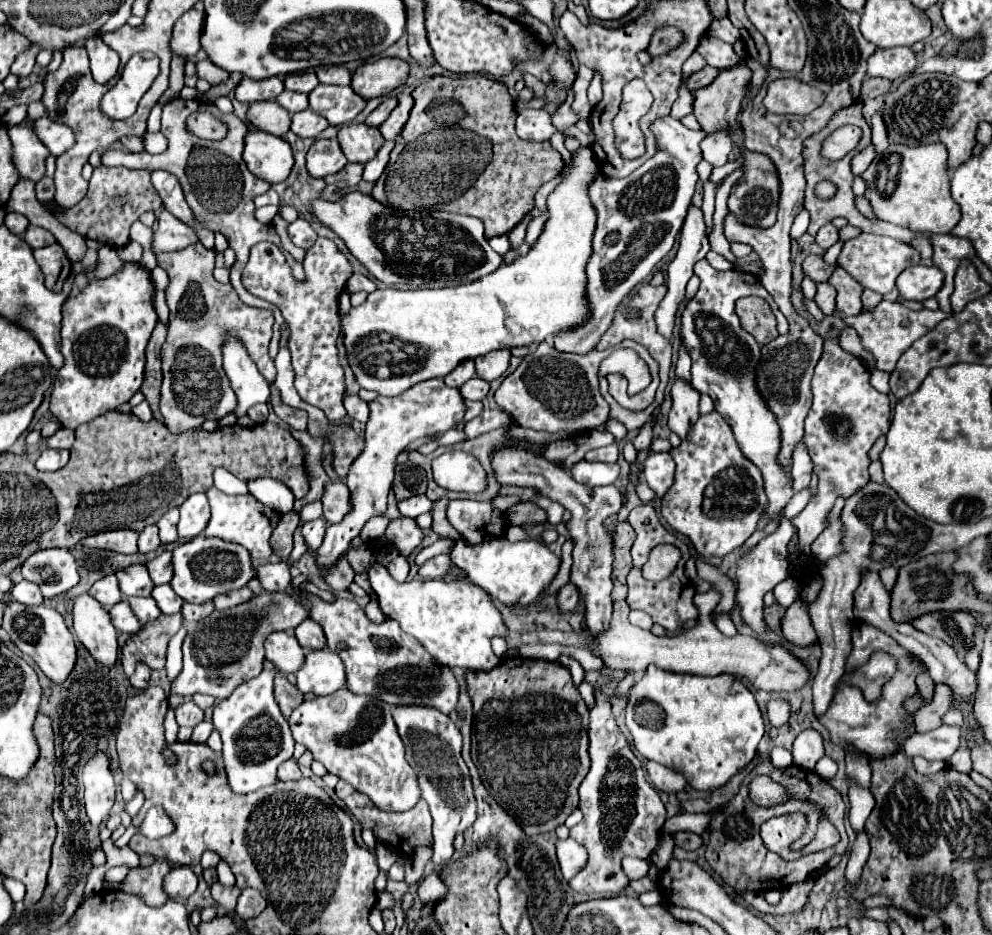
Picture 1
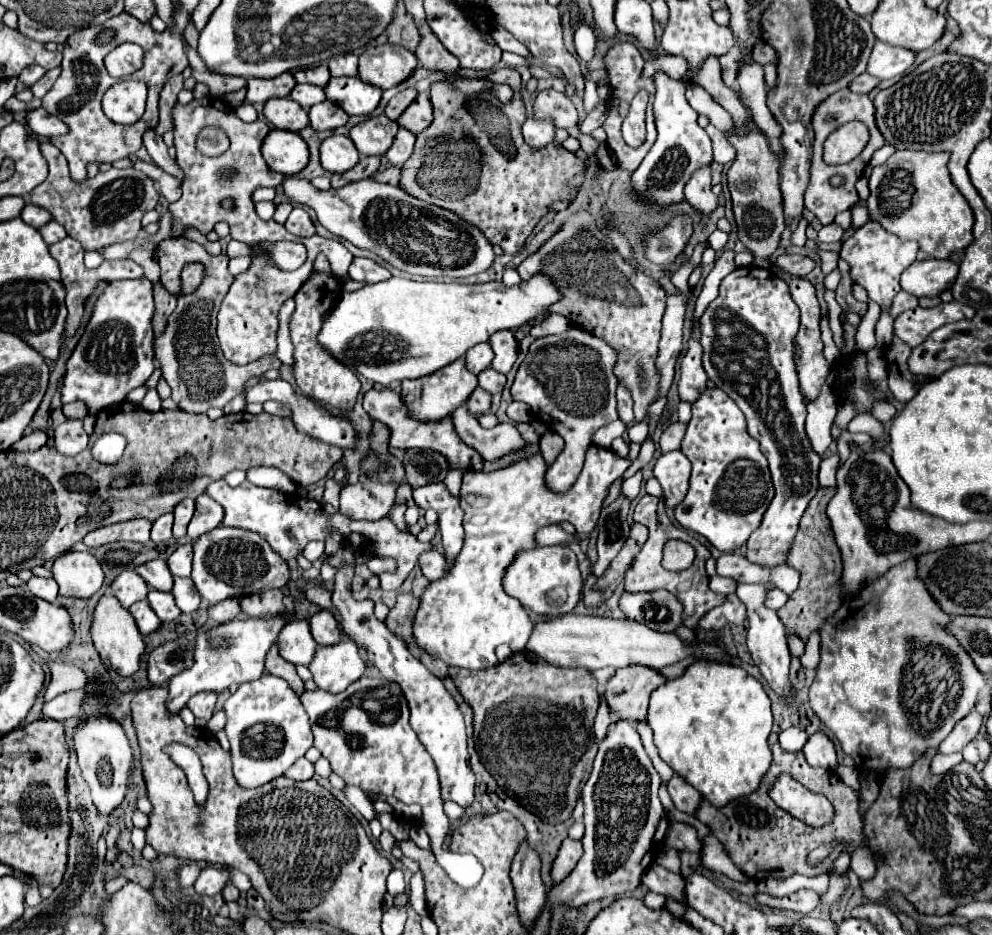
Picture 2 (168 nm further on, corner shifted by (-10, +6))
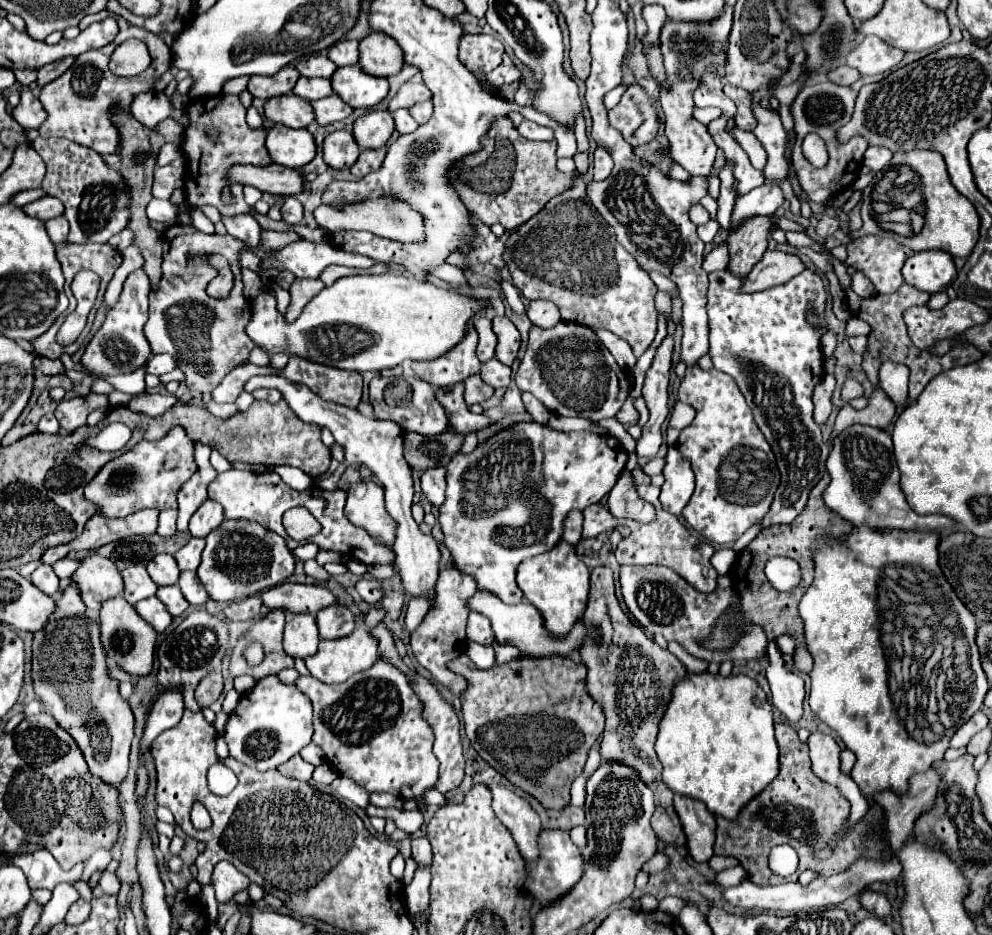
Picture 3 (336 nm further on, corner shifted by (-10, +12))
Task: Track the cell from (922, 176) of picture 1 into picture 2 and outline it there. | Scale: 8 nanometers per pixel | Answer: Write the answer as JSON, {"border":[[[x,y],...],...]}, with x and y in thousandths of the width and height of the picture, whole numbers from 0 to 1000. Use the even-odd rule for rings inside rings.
{"border":[[[903,161],[891,176],[881,179],[876,189],[877,211],[873,213],[875,230],[879,236],[887,239],[893,247],[909,253],[925,258],[927,268],[942,277],[956,277],[960,271],[970,271],[980,258],[980,224],[976,215],[970,211],[970,206],[962,200],[958,185],[956,185],[956,164],[933,164],[933,161]],[[899,181],[913,181],[917,183],[921,191],[921,211],[919,219],[909,226],[907,230],[895,232],[887,226],[887,201],[888,195]]]}

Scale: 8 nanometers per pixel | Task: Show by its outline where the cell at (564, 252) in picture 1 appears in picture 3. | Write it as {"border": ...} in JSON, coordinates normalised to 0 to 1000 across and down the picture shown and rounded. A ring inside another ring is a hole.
{"border":[[[359,294],[327,307],[294,348],[288,348],[278,333],[276,316],[262,313],[254,320],[256,339],[248,356],[268,378],[290,375],[292,380],[361,399],[385,397],[409,384],[435,386],[450,380],[468,363],[472,343],[492,326],[488,320],[470,318],[413,294]]]}

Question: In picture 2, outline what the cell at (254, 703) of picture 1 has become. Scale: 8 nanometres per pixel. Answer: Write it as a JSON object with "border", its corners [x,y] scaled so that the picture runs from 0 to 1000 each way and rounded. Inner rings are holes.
{"border":[[[266,720],[258,728],[244,730],[226,752],[226,758],[230,765],[226,782],[232,793],[236,831],[242,842],[262,842],[286,829],[286,825],[315,799],[317,788],[308,760],[298,739],[282,724]]]}

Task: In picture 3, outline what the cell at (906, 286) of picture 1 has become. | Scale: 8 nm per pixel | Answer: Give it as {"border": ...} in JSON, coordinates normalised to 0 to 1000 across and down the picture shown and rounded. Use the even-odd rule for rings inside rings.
{"border":[[[927,268],[913,277],[909,286],[911,301],[927,311],[952,311],[964,296],[962,275],[954,268]]]}

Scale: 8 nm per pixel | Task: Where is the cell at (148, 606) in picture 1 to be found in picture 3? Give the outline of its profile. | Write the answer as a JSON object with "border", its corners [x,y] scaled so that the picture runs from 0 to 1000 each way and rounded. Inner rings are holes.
{"border":[[[175,626],[175,628],[159,628],[157,639],[167,647],[169,656],[173,660],[183,658],[190,651],[190,643],[185,641],[185,636],[183,636],[183,632],[181,632],[179,626]]]}

